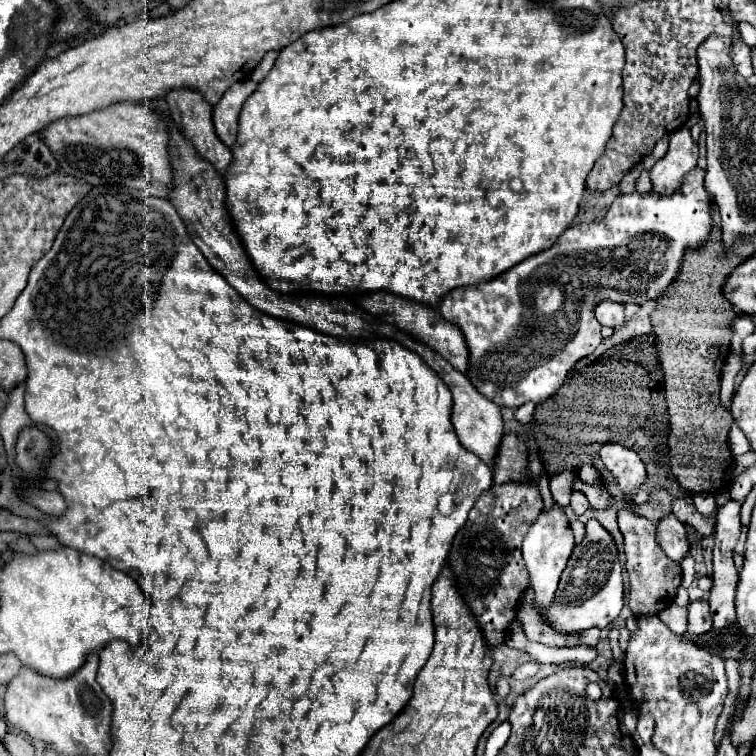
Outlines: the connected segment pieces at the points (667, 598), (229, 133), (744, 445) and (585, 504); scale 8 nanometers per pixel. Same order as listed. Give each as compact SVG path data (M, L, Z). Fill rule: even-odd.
M619 510L617 522L625 538L625 566L629 570L629 582L631 582L629 608L637 618L659 614L675 600L677 588L681 584L681 566L675 560L671 560L655 542L655 526L647 518L631 510Z
M271 52L271 56L265 56L263 64L259 64L259 68L255 68L255 72L245 82L233 84L223 94L219 104L213 108L215 132L227 148L233 148L233 144L235 144L237 130L239 130L239 114L243 110L245 100L257 90L259 82L269 74L269 70L273 68L275 58L277 58L277 52Z
M733 420L731 430L729 430L729 448L731 448L733 456L741 456L751 450L751 444L749 444L747 436L743 436L743 430L739 428L737 420Z
M573 490L573 492L571 492L571 508L573 508L573 512L575 512L577 516L581 516L583 512L587 512L587 510L589 510L589 500L587 500L587 496L585 496L583 492L579 492L579 490Z

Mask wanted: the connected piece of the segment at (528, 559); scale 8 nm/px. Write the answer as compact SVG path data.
M555 504L555 508L551 512L543 512L535 524L529 528L527 536L523 538L523 560L527 564L527 570L529 570L529 582L531 582L531 590L533 590L533 608L537 610L539 614L539 620L541 624L549 626L551 628L551 622L547 620L545 616L545 610L551 606L553 598L555 598L555 588L557 588L557 582L561 578L561 572L565 570L567 566L567 560L571 556L571 550L573 550L575 542L573 542L573 532L571 532L571 526L569 526L569 520L565 516L565 512Z

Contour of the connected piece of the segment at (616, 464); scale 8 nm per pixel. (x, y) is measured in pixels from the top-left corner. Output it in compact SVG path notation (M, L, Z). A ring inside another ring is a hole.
M607 442L601 446L599 456L601 456L603 464L607 466L607 470L615 476L623 494L631 494L637 486L641 486L645 482L645 478L647 478L645 464L635 450L623 446L623 444Z

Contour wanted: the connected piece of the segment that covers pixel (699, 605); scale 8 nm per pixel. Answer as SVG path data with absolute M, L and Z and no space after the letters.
M697 600L689 606L689 624L687 624L687 634L703 634L711 630L711 612L707 600Z

